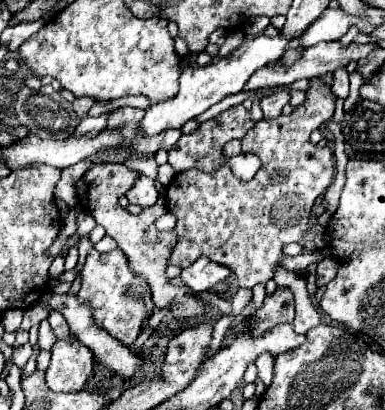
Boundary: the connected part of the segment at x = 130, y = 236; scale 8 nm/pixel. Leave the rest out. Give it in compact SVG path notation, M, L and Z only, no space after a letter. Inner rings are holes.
M130 154L126 161L122 163L104 163L104 165L94 165L90 171L86 171L76 183L74 183L74 189L76 189L76 195L78 195L78 201L84 205L84 211L90 213L98 225L102 225L106 229L106 235L110 235L112 239L116 239L118 247L124 251L124 255L128 257L128 263L130 263L130 269L134 273L138 273L140 277L146 277L148 285L150 285L150 291L152 291L152 301L158 309L166 307L168 303L174 303L172 307L172 313L174 313L174 319L184 323L184 319L194 319L194 317L202 317L204 315L204 303L202 301L196 301L192 297L192 289L188 287L174 287L170 285L168 277L164 275L164 269L166 269L166 259L170 255L170 249L174 247L174 241L176 241L176 233L174 231L156 231L154 229L154 221L166 213L166 198L162 193L164 186L157 179L158 165L152 156L148 158L140 157L134 154ZM130 169L142 172L149 178L151 178L156 185L157 190L160 192L159 199L154 207L148 207L146 211L142 211L140 215L132 215L128 213L126 209L122 209L118 205L118 197L126 193L126 189L130 189L130 185L134 183L134 179L138 177L136 171L130 171Z

